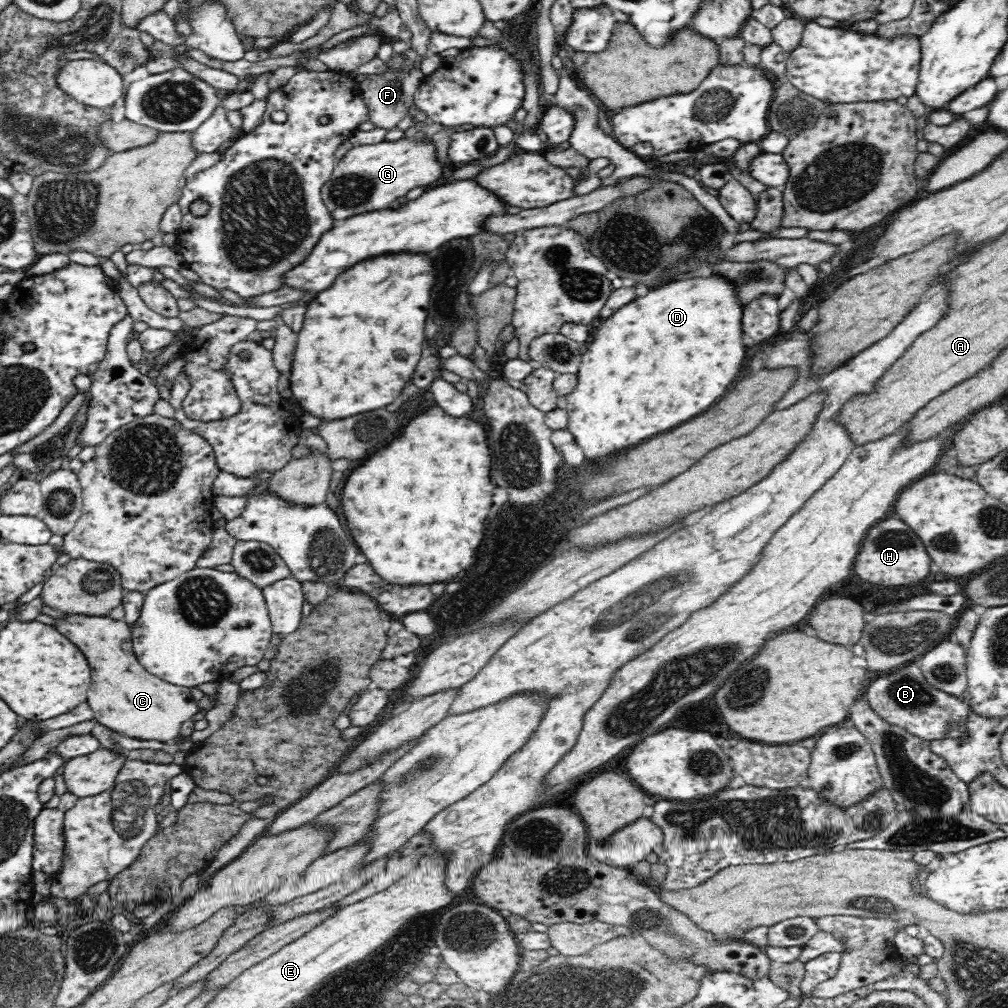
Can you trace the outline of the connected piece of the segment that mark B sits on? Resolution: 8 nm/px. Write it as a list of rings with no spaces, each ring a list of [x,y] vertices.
[[[915,661],[893,671],[888,676],[878,677],[868,684],[868,705],[874,709],[880,718],[886,721],[889,728],[898,725],[908,733],[916,735],[920,739],[936,740],[944,737],[963,740],[967,737],[965,722],[970,706],[962,697],[950,696],[937,688],[934,688],[922,675],[922,670]]]

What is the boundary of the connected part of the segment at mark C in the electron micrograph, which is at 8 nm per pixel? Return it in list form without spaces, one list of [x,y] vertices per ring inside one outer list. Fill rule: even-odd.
[[[70,614],[56,622],[58,632],[70,638],[88,658],[92,668],[92,684],[88,688],[88,704],[93,710],[93,718],[102,726],[110,728],[112,732],[120,733],[138,740],[158,740],[168,742],[174,740],[182,728],[182,724],[198,712],[198,701],[192,696],[190,688],[163,681],[148,672],[132,648],[132,631],[130,625],[124,620],[116,620],[110,616],[86,616]]]

